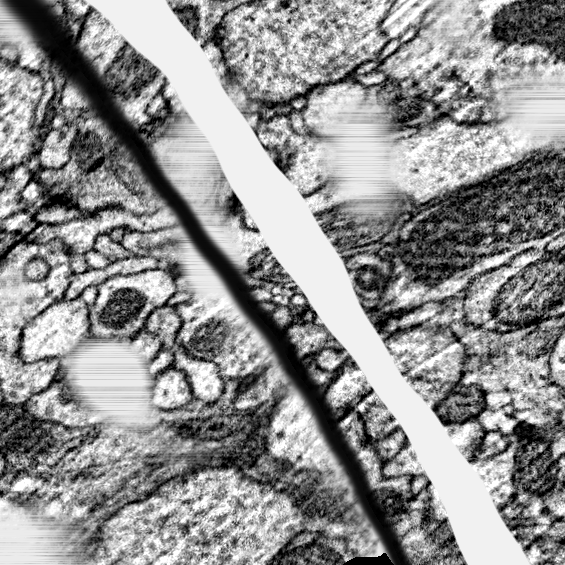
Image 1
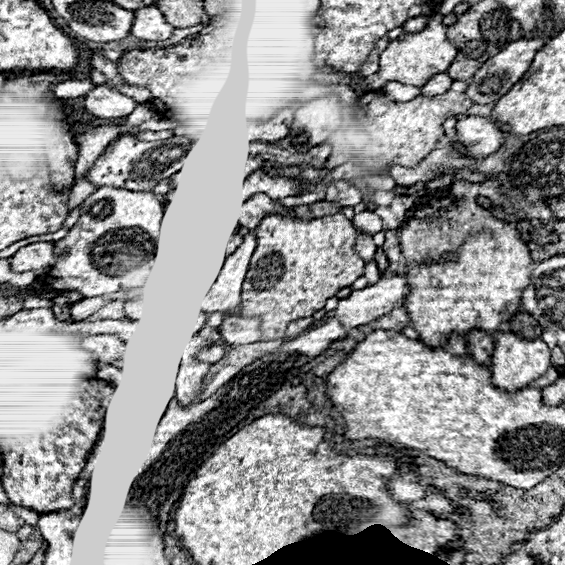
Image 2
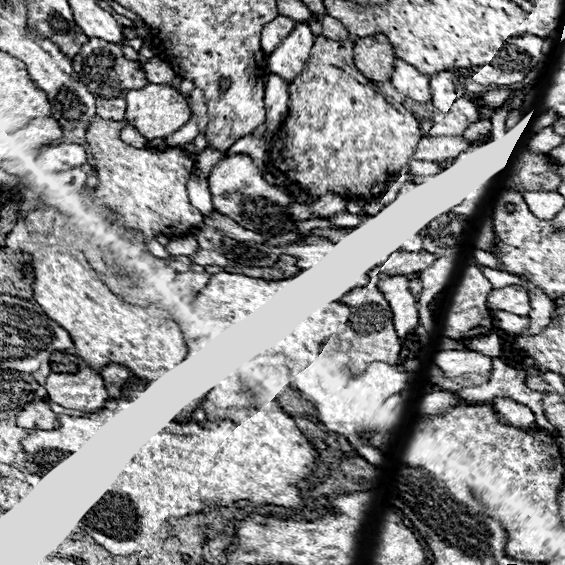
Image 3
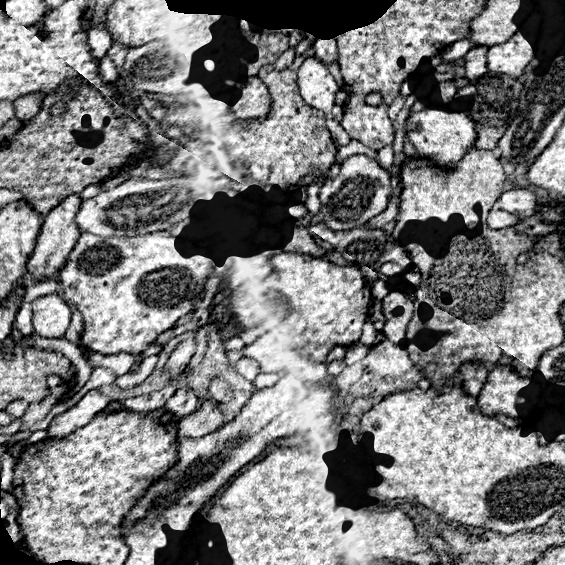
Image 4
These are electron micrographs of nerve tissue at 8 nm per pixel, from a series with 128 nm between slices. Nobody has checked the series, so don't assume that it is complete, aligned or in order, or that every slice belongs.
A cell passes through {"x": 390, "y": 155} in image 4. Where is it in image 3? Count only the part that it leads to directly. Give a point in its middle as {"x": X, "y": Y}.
{"x": 207, "y": 159}

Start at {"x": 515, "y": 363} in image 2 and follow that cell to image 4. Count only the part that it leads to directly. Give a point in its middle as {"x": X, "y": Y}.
{"x": 506, "y": 392}

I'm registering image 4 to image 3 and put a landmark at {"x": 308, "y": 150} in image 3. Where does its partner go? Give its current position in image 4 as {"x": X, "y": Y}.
{"x": 310, "y": 158}

